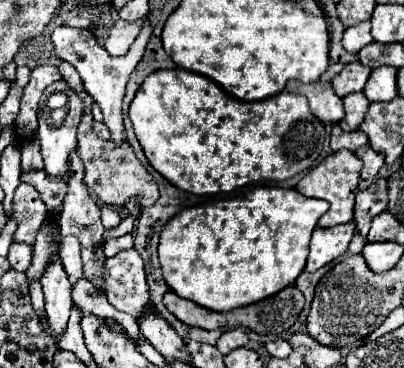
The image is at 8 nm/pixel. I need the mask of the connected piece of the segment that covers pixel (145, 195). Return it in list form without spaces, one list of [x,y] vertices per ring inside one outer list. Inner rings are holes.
[[[61,63],[59,65],[59,71],[63,75],[63,79],[75,89],[79,91],[79,95],[83,95],[83,103],[85,103],[85,115],[81,119],[81,125],[77,129],[77,141],[79,141],[79,157],[85,165],[85,185],[97,195],[97,199],[105,205],[115,205],[115,207],[125,207],[125,203],[129,199],[135,199],[137,207],[139,209],[145,209],[149,207],[151,203],[155,203],[159,199],[159,191],[157,191],[157,183],[155,179],[147,173],[147,169],[139,163],[139,159],[135,157],[131,145],[123,143],[121,145],[113,145],[110,140],[103,141],[99,139],[93,129],[91,129],[91,123],[93,123],[93,115],[89,113],[89,107],[93,103],[91,95],[83,89],[83,83],[79,79],[79,73],[75,71],[75,67],[71,67],[69,63]]]

